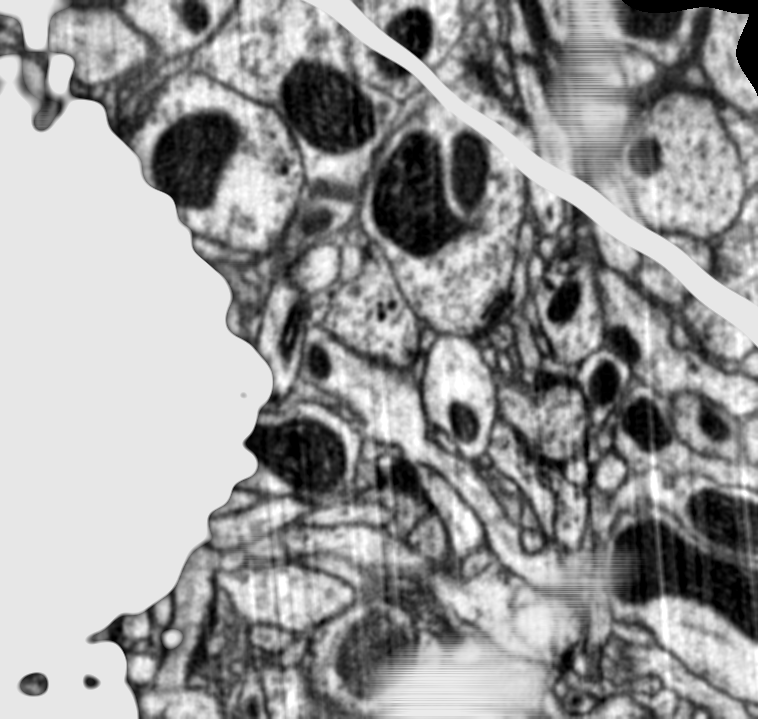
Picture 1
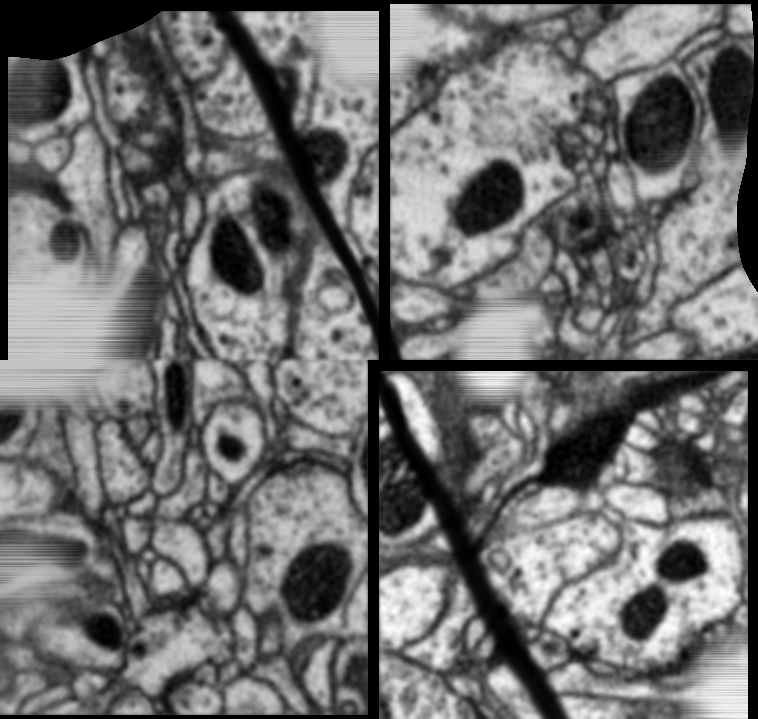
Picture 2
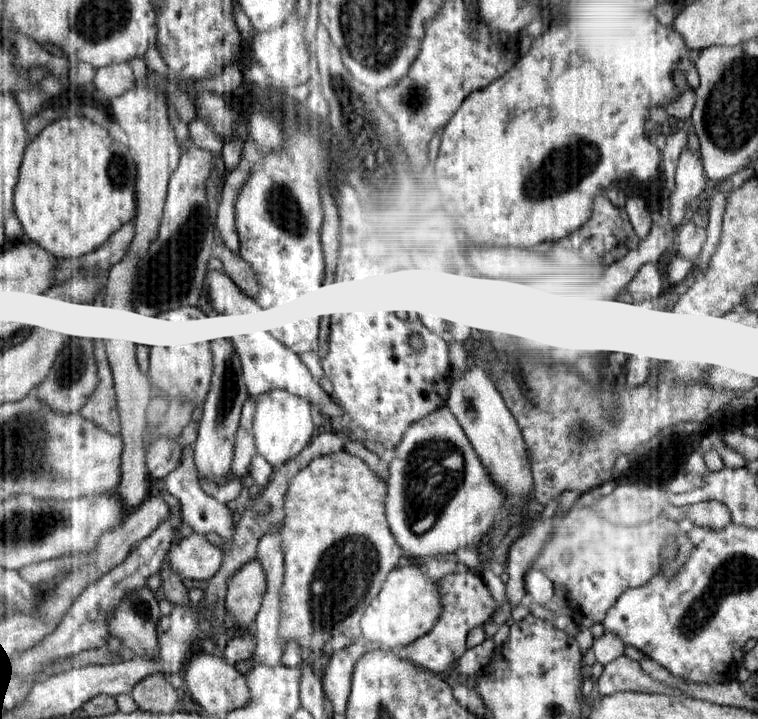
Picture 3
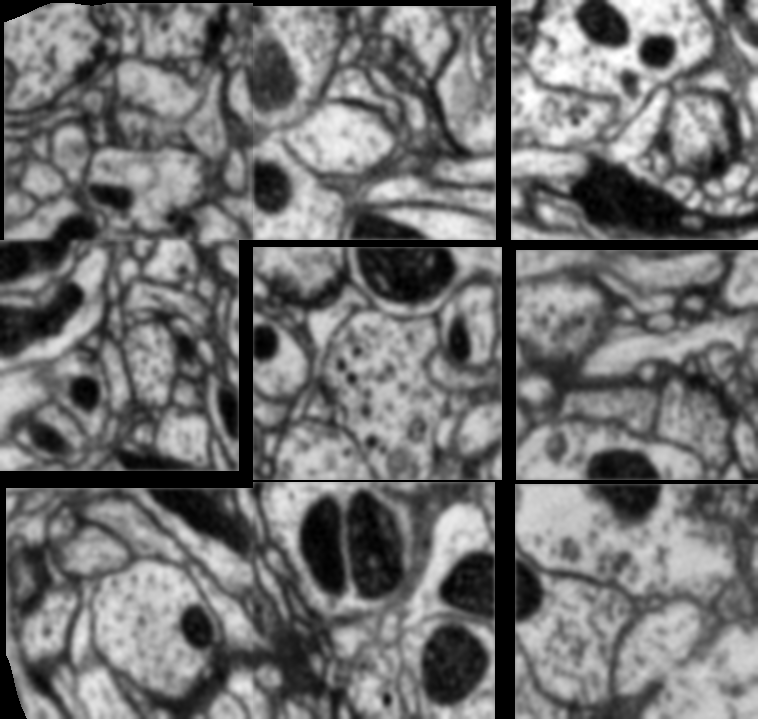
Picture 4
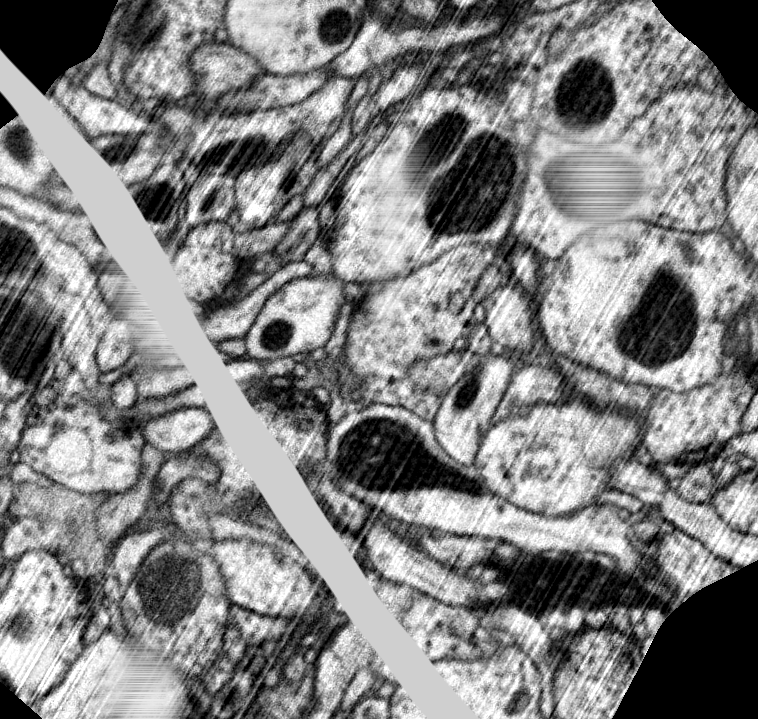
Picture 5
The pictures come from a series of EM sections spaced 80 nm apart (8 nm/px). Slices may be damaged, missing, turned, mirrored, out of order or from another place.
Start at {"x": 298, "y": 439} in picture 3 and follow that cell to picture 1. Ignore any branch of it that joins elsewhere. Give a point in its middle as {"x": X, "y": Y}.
{"x": 459, "y": 394}

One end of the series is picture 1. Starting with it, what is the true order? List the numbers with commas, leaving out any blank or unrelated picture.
1, 5, 4, 2, 3

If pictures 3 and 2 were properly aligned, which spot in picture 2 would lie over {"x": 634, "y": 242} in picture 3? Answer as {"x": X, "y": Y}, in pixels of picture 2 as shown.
{"x": 568, "y": 271}

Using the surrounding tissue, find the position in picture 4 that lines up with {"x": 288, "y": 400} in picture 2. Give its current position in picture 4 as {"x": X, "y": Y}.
{"x": 329, "y": 361}

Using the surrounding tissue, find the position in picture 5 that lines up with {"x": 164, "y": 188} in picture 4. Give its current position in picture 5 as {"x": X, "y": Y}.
{"x": 95, "y": 449}

